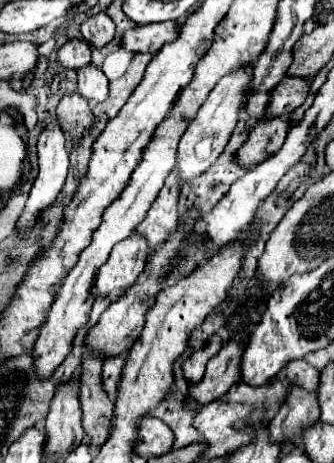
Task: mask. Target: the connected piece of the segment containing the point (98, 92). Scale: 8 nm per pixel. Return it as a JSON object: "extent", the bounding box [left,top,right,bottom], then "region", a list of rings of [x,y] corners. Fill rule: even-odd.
{"extent":[78,63,108,105],"region":[[[92,63],[78,71],[78,93],[92,105],[108,99],[108,79]]]}

